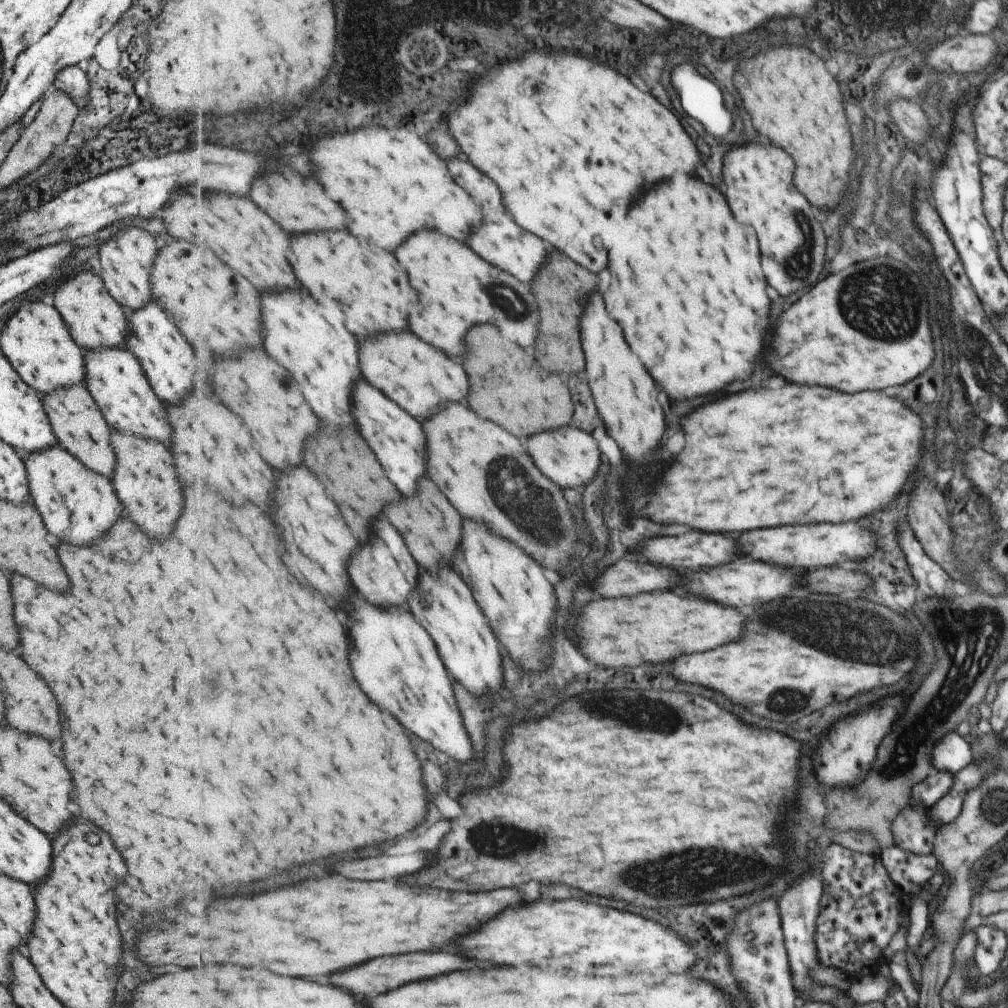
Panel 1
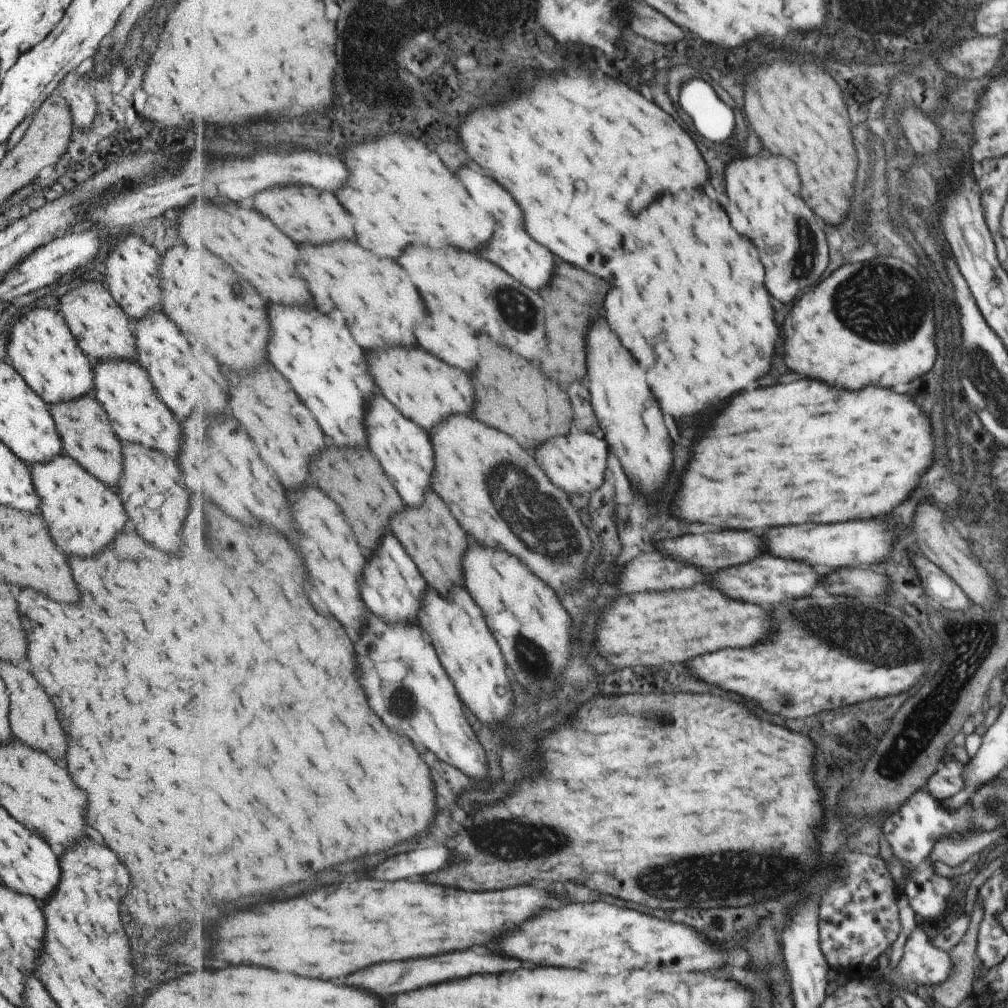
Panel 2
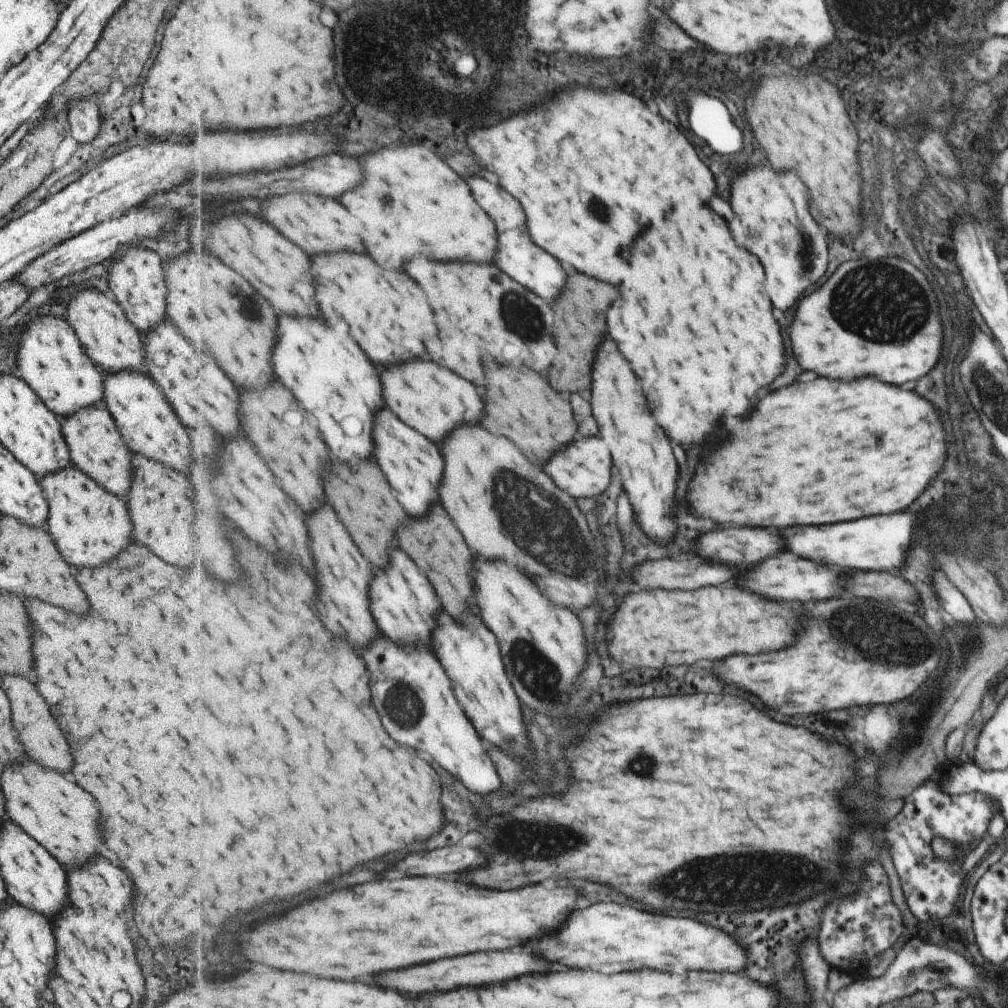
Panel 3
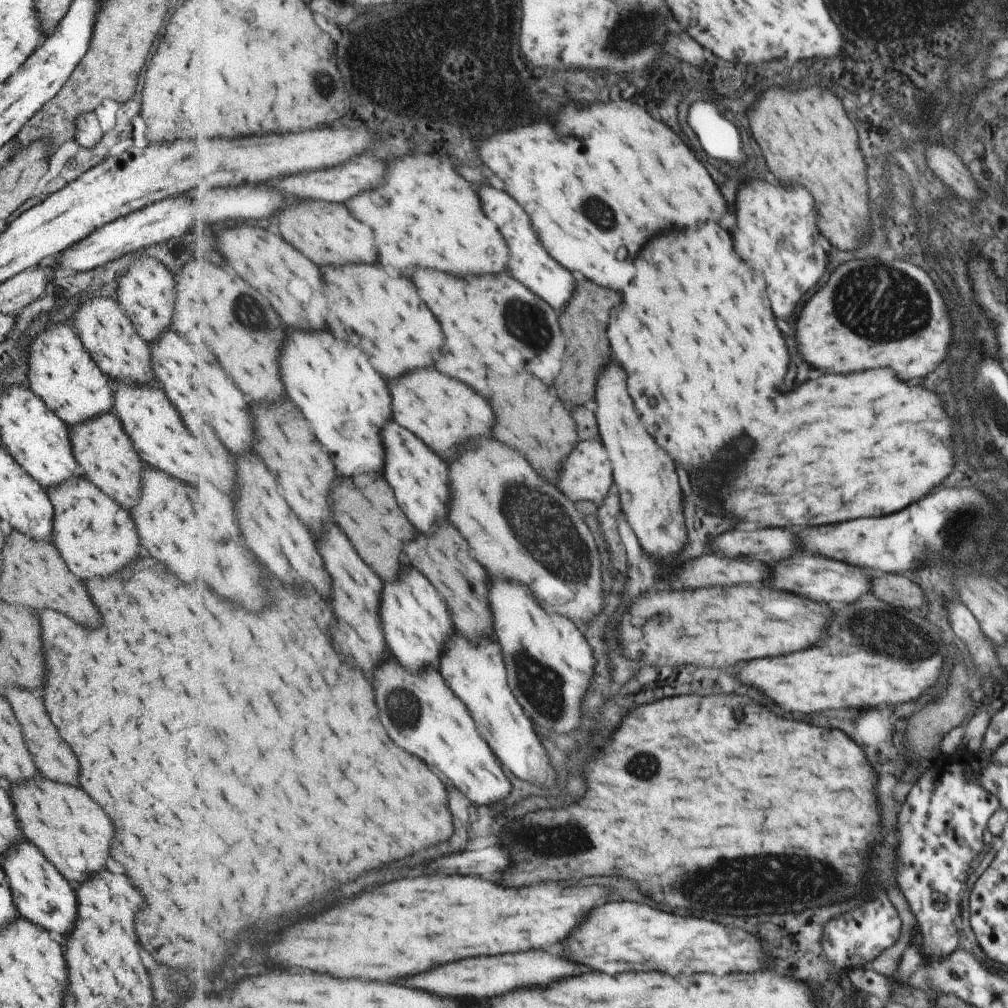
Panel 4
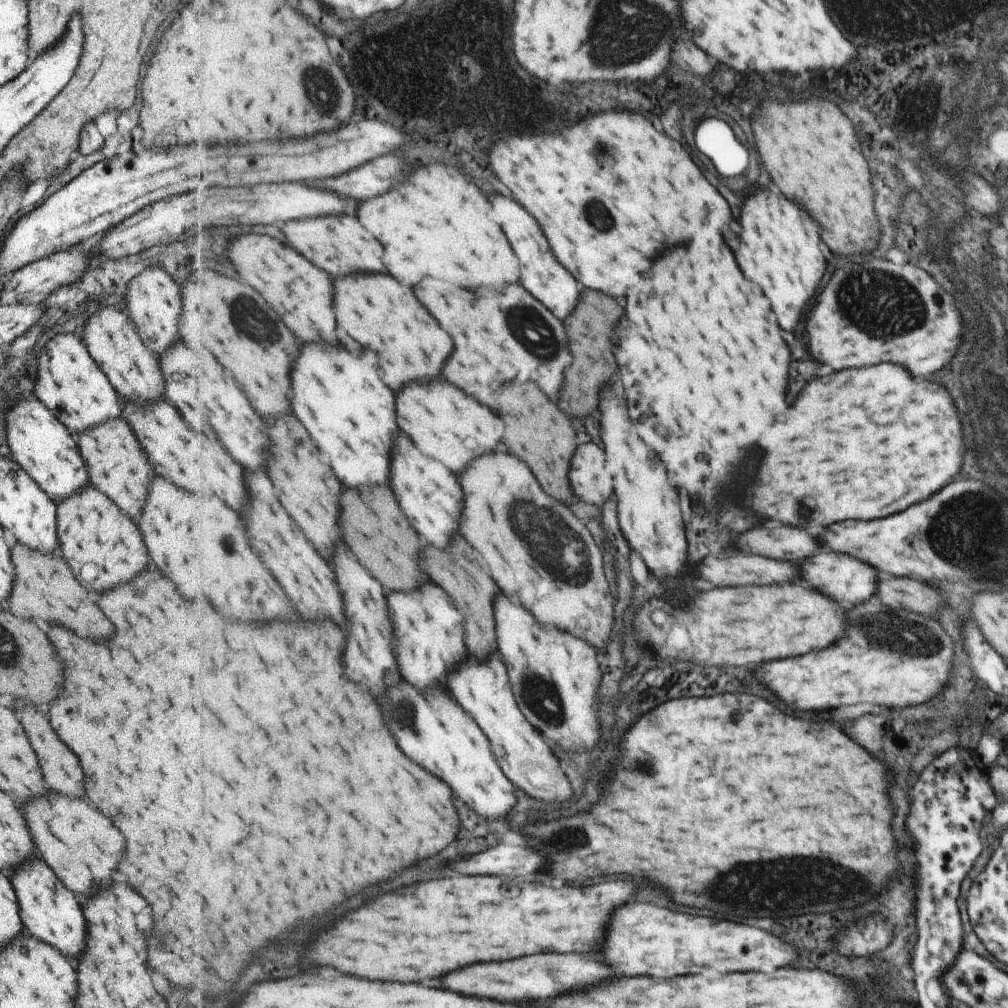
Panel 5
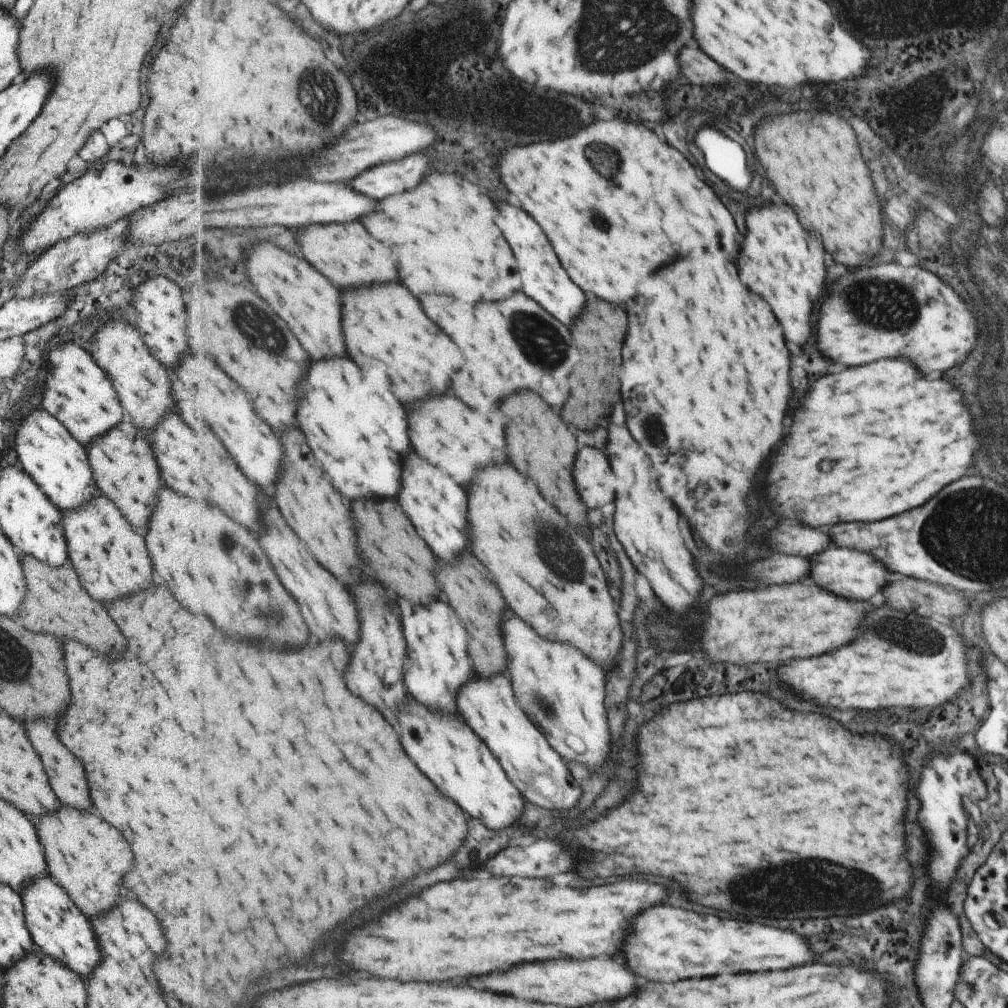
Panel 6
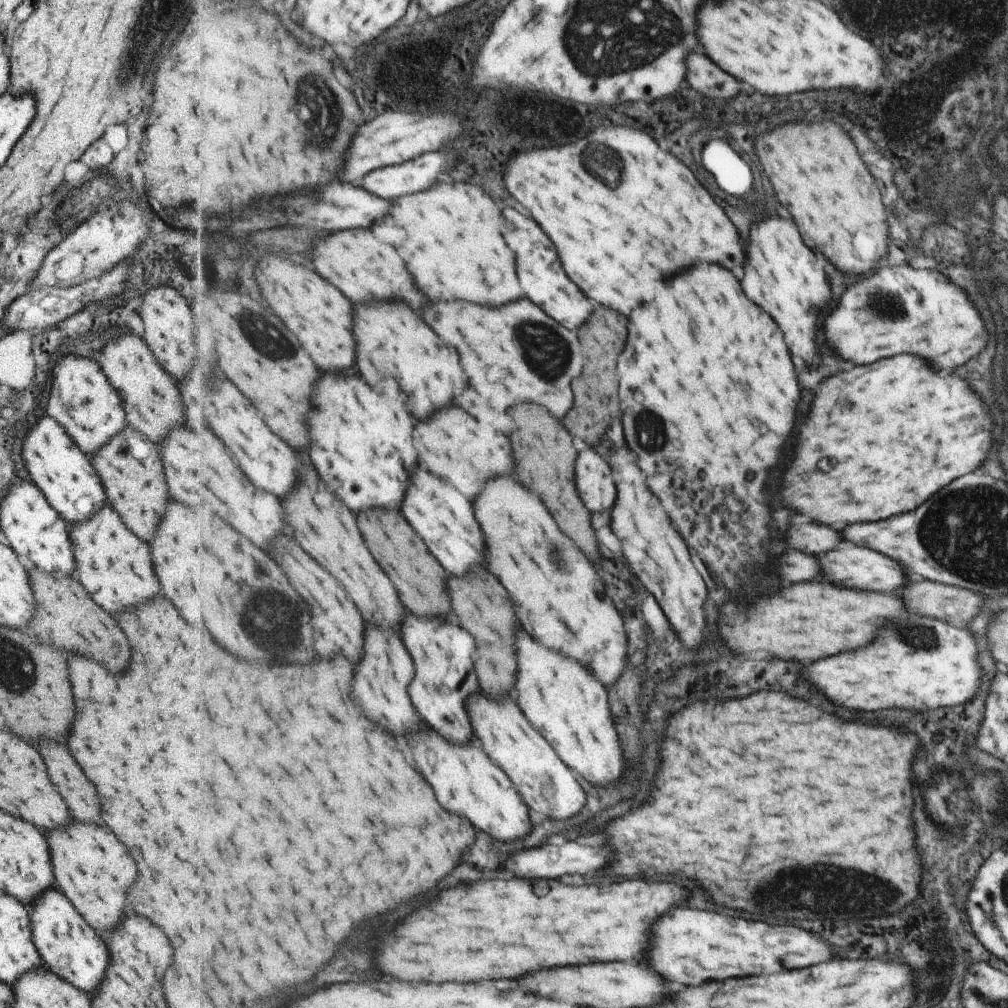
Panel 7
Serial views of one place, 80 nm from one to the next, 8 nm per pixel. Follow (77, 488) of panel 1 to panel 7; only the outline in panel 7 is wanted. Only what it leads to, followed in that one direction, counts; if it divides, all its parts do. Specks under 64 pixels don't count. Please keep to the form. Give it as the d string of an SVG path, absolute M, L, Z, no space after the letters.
M107 502L80 523L67 525L74 558L73 576L77 574L79 584L85 588L91 600L95 600L95 604L99 604L105 612L119 612L131 604L139 604L157 594L159 584L151 568L147 544L127 532L117 512L111 510Z

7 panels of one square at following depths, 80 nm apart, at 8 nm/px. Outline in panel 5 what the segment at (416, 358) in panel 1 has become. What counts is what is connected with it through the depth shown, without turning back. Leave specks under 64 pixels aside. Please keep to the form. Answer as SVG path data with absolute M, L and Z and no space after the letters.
M447 380L415 382L413 388L407 386L407 392L399 392L399 424L403 424L403 430L413 436L415 444L427 456L441 460L457 474L479 456L503 448L507 424L499 418L499 412L493 412L495 410L483 406Z

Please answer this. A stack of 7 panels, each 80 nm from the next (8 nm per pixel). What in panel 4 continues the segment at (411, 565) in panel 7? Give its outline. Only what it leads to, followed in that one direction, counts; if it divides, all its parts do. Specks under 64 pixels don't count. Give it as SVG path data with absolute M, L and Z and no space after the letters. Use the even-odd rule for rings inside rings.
M361 474L355 480L347 476L337 476L337 492L331 490L331 506L337 524L351 536L355 548L367 564L371 564L383 580L395 580L401 574L401 552L403 544L415 536L415 526L405 516L397 504L395 492L389 482L379 474ZM377 514L379 514L379 534L377 534ZM379 536L379 538L377 538ZM389 564L389 566L387 566Z

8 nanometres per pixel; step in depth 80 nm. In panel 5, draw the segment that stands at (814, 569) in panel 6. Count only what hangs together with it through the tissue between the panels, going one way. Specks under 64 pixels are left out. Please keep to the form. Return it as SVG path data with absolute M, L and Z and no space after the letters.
M821 549L811 558L801 561L800 564L801 578L807 580L807 584L811 588L815 588L815 590L823 592L825 596L831 596L833 600L839 600L839 602L859 604L870 598L878 588L878 570L850 554Z

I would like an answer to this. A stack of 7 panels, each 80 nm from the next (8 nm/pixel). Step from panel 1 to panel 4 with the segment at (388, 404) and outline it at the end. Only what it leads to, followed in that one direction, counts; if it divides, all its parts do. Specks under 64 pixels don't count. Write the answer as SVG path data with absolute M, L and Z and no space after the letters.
M395 420L383 426L383 442L385 442L386 456L385 476L389 484L393 484L395 494L399 496L399 504L403 504L403 510L407 512L407 516L411 516L411 522L419 530L431 532L437 518L447 514L447 504L449 504L447 462L435 450L431 450L417 434L399 426Z

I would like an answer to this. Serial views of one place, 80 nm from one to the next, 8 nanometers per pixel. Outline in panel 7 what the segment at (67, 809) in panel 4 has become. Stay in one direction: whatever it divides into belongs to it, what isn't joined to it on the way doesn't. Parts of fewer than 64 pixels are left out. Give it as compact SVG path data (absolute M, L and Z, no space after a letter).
M69 822L65 826L53 828L45 836L51 852L52 884L73 904L73 908L83 920L103 938L125 912L125 892L135 882L135 864L119 840L95 826Z

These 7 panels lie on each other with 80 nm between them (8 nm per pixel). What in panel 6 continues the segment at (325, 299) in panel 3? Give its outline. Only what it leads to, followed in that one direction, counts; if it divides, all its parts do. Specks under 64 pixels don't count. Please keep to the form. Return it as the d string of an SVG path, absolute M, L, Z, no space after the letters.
M397 282L391 284L379 284L379 286L361 286L361 288L347 288L341 294L343 301L343 326L347 334L347 344L353 360L359 360L359 364L367 362L379 362L385 364L387 374L391 378L391 392L403 400L412 402L419 398L427 398L431 394L445 394L451 384L451 370L459 368L459 360L463 360L461 350L455 346L455 342L425 314L421 302L403 286Z

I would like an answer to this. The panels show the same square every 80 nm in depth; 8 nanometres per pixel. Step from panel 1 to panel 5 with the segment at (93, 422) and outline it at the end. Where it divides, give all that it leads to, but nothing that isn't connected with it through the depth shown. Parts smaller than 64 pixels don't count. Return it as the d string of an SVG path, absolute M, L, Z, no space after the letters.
M120 417L104 420L104 423L81 431L74 439L84 462L89 484L101 490L115 502L119 510L133 518L143 506L147 482L153 474L153 468L147 464L147 457L126 420Z

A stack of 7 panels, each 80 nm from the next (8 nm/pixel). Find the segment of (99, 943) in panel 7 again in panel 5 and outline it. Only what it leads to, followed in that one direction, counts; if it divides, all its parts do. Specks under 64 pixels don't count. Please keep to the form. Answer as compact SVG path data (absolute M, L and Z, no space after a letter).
M37 856L26 863L21 863L9 874L12 889L18 904L19 918L23 930L39 939L41 943L55 946L65 957L79 958L85 944L85 924L77 898L60 883L52 870Z

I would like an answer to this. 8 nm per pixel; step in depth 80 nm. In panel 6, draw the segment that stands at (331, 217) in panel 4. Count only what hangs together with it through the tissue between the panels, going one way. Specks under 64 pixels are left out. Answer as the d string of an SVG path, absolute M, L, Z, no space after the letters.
M361 222L347 224L311 224L307 228L297 230L297 242L311 264L319 268L325 276L331 276L339 288L349 286L371 286L377 282L393 282L399 280L399 272L395 262L391 260L391 250L375 240Z

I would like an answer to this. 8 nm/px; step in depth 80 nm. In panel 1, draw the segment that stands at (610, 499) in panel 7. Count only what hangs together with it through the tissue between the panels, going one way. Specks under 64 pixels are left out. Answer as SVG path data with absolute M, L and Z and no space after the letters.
M573 423L562 426L555 431L541 431L537 435L531 436L527 440L531 456L535 456L535 464L539 464L539 470L543 471L555 484L563 488L575 488L581 484L589 486L593 476L597 474L601 466L601 450L599 450L598 440L593 438L593 434L580 429Z

